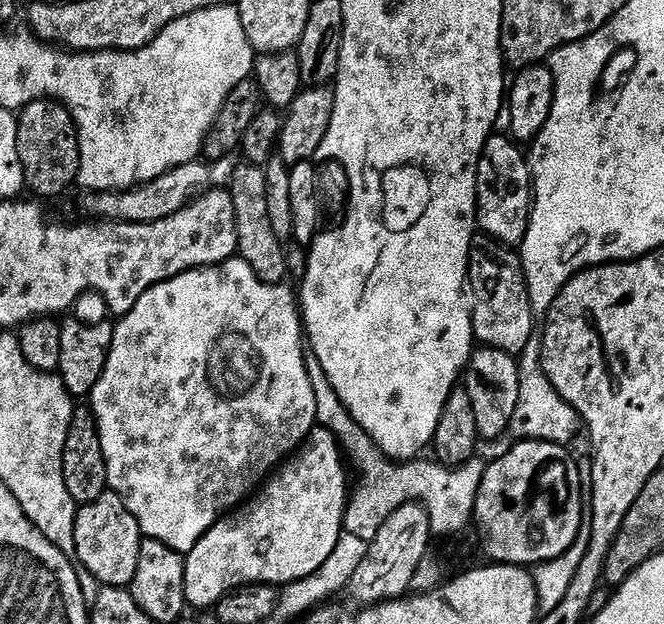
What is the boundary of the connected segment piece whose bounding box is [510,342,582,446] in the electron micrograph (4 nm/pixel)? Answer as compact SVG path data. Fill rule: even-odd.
M529 342L524 351L519 353L520 385L518 386L518 404L514 410L514 418L510 429L517 441L541 440L551 444L571 445L576 435L581 435L582 421L571 406L558 394L558 390L550 382L544 372L542 348L539 343Z

